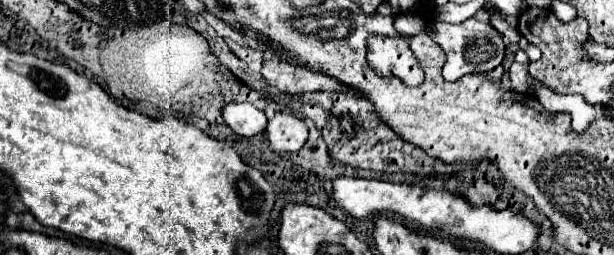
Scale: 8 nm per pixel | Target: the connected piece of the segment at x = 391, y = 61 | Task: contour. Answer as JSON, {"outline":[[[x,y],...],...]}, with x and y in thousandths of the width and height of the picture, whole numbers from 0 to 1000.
{"outline":[[[604,145],[598,161],[598,239],[621,302],[650,302],[663,333],[689,318],[689,278],[656,145]]]}

